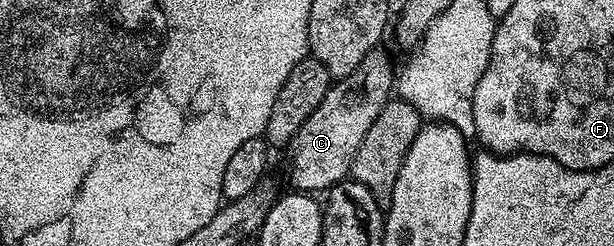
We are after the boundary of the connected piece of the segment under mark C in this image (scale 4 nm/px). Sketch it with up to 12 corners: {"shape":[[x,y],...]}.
{"shape":[[384,49],[333,82],[286,152],[300,193],[349,178],[393,95]]}

